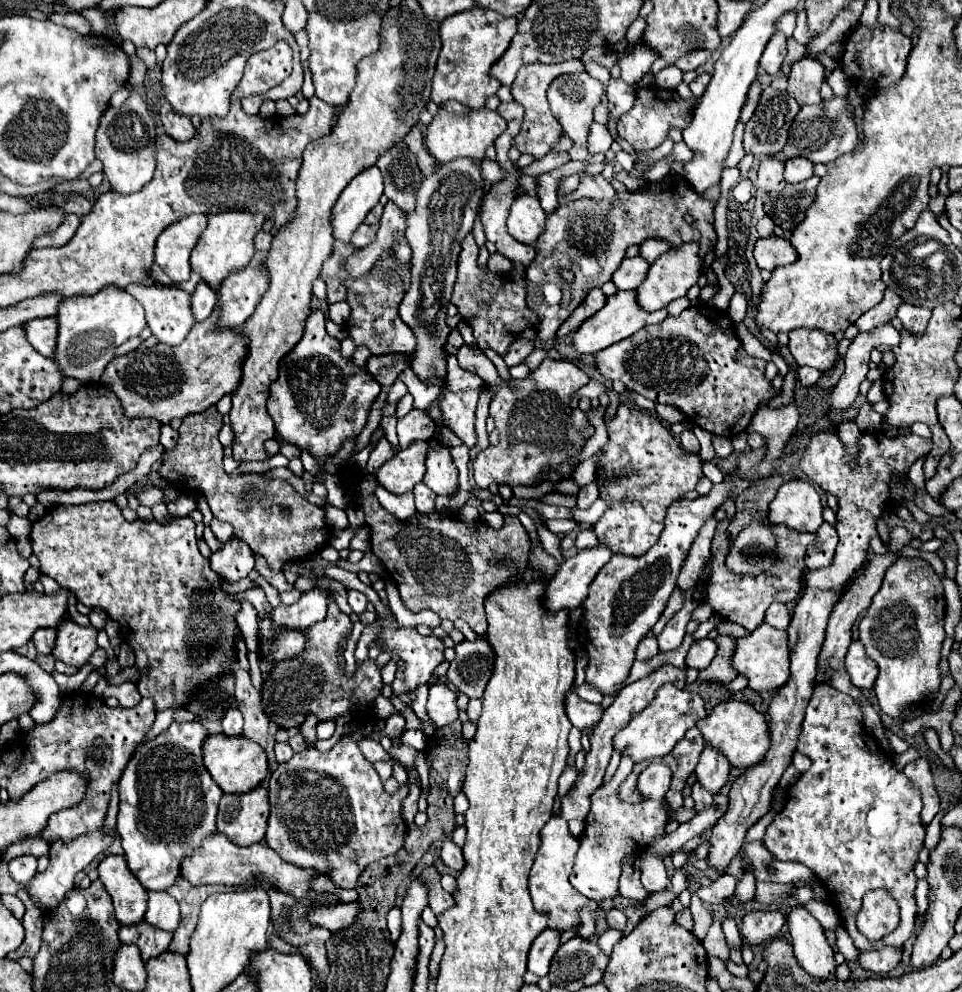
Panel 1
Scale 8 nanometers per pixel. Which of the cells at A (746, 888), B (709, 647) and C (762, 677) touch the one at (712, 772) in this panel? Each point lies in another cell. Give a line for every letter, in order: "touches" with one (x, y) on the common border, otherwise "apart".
A: apart
B: apart
C: apart

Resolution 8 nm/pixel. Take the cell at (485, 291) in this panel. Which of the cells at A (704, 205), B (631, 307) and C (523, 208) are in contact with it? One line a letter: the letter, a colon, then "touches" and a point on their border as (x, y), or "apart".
A: touches (528, 304)
B: apart
C: apart

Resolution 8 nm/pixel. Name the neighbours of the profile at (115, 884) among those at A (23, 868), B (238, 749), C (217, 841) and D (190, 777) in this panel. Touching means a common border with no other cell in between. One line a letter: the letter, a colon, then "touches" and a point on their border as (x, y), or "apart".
A: apart
B: apart
C: apart
D: touches (134, 874)

